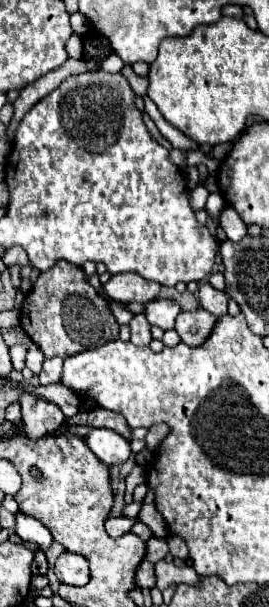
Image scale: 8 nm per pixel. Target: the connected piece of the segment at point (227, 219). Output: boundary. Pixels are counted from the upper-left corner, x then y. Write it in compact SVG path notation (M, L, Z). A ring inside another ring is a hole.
M229 205L223 209L221 213L221 229L225 231L225 235L231 239L231 241L239 241L243 239L243 235L247 233L247 227L245 223L241 221L241 217L235 213L235 209L231 209Z

